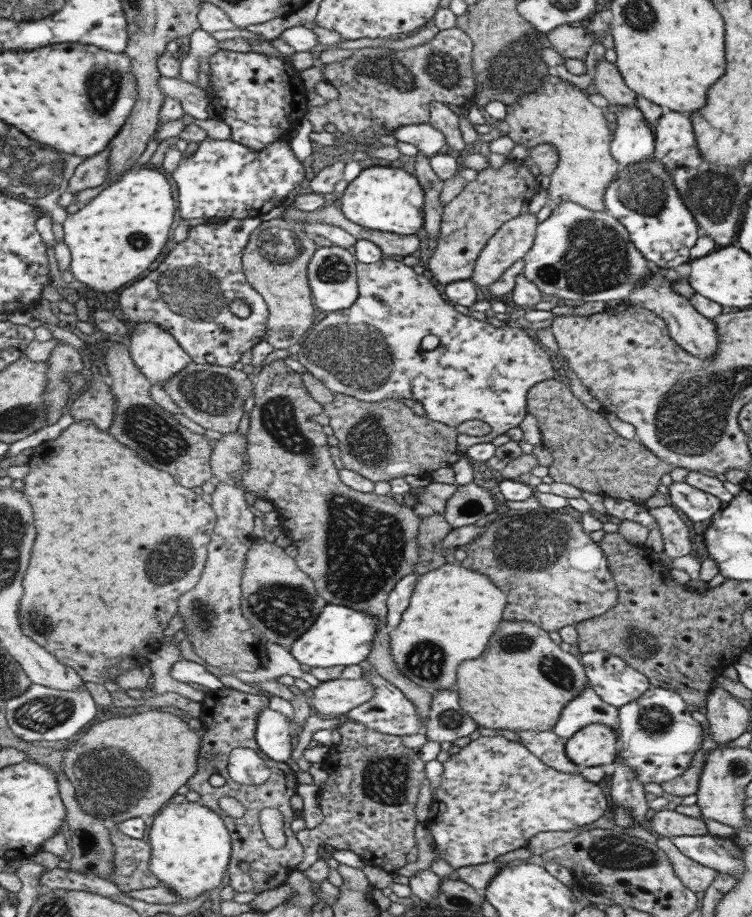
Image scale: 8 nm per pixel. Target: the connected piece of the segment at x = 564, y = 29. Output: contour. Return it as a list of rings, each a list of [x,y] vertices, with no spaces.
[[[591,18],[579,21],[578,27],[561,25],[546,33],[546,39],[551,48],[563,59],[573,58],[573,60],[585,61],[586,52],[593,42],[592,35],[587,28]]]

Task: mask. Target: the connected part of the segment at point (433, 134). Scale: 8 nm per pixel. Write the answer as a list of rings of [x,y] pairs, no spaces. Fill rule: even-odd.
[[[428,122],[398,126],[392,130],[391,134],[399,142],[413,144],[427,157],[439,152],[446,143],[443,134],[435,130]]]

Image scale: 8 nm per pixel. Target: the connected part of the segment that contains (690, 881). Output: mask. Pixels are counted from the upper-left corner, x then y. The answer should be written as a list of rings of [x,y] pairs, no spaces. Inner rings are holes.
[[[661,837],[654,843],[657,848],[664,850],[665,856],[669,859],[673,873],[681,881],[681,885],[689,891],[701,892],[713,882],[716,872],[708,866],[703,866],[684,854],[681,854],[671,843],[670,839]]]

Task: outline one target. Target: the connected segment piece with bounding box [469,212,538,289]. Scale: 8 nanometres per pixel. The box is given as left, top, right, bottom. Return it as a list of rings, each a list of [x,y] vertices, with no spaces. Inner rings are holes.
[[[528,212],[523,215],[517,215],[515,218],[504,222],[495,233],[489,237],[486,245],[480,250],[477,255],[477,260],[472,269],[470,281],[474,285],[478,285],[484,289],[492,282],[500,278],[507,268],[516,260],[519,260],[531,248],[538,220],[535,217],[535,212]]]

